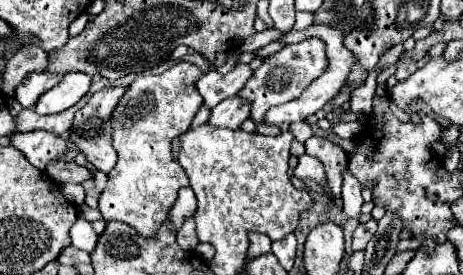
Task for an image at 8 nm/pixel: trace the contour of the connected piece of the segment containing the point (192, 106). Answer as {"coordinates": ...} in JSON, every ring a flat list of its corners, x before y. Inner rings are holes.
{"coordinates":[[177,62,173,68,159,76,139,76,119,100,113,112,113,148,117,150,117,164,109,172,109,182,105,192,99,196,99,210,105,220,121,220,133,226,141,236,155,236,161,224,165,222,169,210,177,200,181,186,189,184,185,170,179,162,173,160,171,140,181,132,187,132,193,116,203,104,201,94,195,88,195,82,201,78,201,70,189,62]]}

